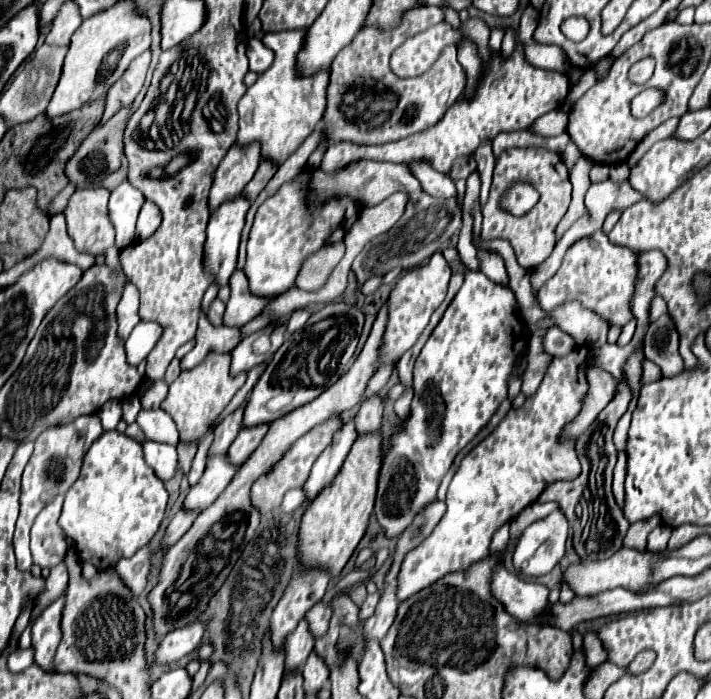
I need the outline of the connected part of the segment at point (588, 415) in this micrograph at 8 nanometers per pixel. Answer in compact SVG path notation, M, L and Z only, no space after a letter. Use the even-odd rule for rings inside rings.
M598 366L588 368L588 384L590 384L590 390L588 390L584 408L574 418L574 422L566 428L566 434L570 438L578 438L598 418L598 414L610 404L610 400L614 400L616 382L612 374L606 374L606 370Z

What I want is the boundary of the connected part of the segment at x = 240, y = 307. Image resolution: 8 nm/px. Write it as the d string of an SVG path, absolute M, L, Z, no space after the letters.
M236 270L230 278L230 300L226 304L226 312L222 318L224 326L244 326L248 324L252 318L256 318L276 296L270 298L260 298L254 296L248 288L248 282L244 278L242 270Z

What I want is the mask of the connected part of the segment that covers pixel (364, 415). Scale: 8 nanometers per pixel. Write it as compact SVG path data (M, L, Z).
M374 394L368 400L364 400L358 414L356 414L356 418L354 418L358 434L368 434L368 432L380 430L382 410L384 410L384 400L380 396Z

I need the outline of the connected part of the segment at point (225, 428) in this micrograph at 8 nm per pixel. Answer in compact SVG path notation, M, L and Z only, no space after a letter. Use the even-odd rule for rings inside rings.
M240 404L232 414L228 414L214 430L214 442L210 448L210 456L212 454L222 454L230 448L230 444L234 442L234 438L238 436L240 428L242 428L242 414L244 414L244 404Z

